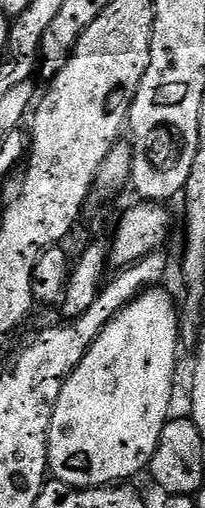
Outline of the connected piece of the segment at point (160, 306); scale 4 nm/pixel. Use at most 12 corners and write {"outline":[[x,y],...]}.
{"outline":[[144,289],[69,375],[54,480],[130,482],[173,413],[179,309]]}

